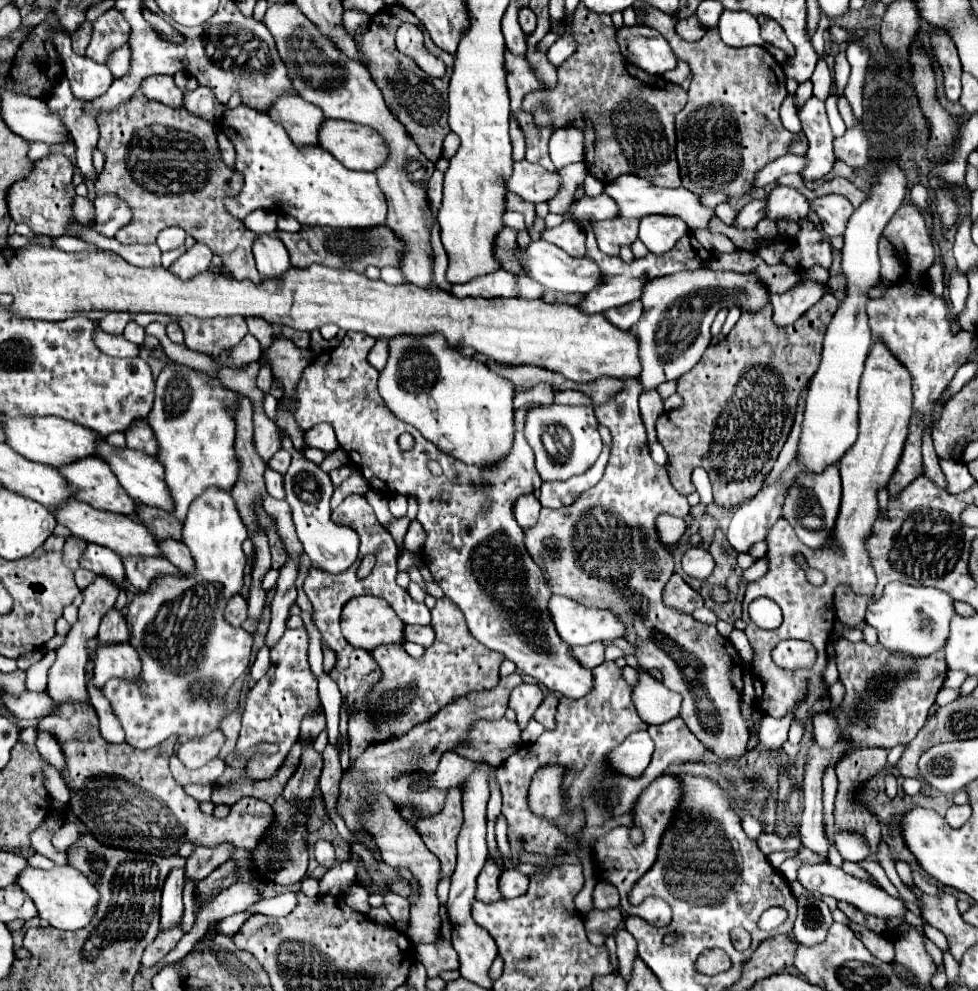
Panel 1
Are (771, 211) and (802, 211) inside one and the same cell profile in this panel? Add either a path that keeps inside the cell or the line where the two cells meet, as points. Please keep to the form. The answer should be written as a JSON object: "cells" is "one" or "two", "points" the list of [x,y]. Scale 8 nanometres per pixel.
{"cells":"one","points":[[777,207]]}

